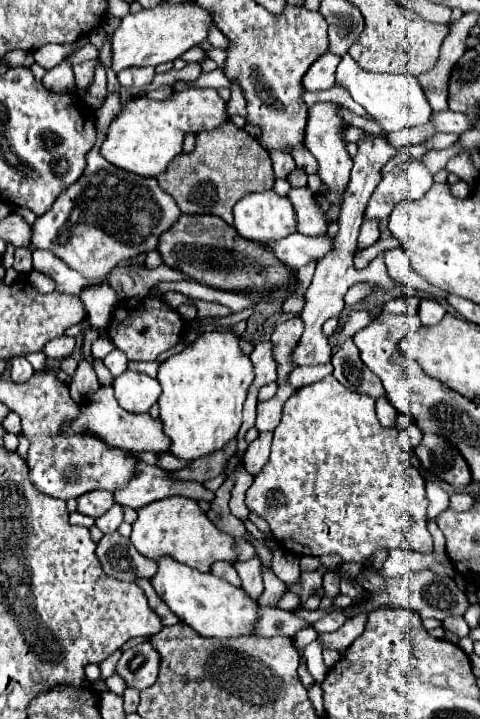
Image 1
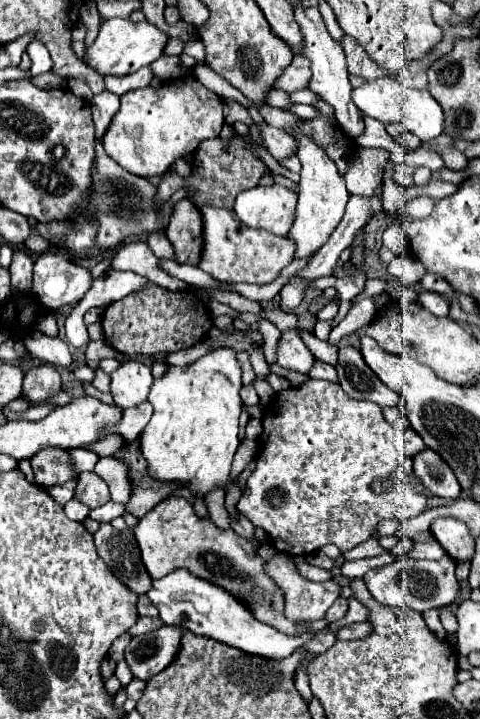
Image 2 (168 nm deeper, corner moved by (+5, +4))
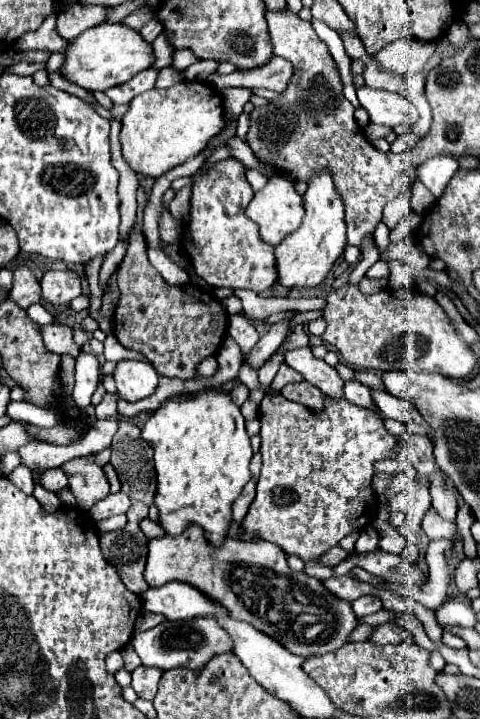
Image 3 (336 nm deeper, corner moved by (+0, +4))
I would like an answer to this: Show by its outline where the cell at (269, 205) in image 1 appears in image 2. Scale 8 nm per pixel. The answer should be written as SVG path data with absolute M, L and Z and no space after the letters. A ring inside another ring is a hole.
M271 185L243 191L237 195L233 209L245 225L285 237L293 225L295 203L295 191L281 185Z

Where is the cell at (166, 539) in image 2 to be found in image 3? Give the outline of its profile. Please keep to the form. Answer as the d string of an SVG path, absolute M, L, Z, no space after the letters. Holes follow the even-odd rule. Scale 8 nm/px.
M190 525L176 537L164 535L150 539L144 577L150 587L160 587L174 579L194 585L222 603L234 619L248 621L302 657L338 649L342 643L348 643L348 635L356 627L356 617L350 613L348 601L336 599L318 579L306 573L294 573L286 565L286 553L266 541L224 539L216 547L206 539L202 527Z

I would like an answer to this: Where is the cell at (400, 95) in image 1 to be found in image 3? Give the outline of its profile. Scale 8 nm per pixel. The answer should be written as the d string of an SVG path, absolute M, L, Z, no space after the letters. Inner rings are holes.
M360 87L358 91L360 105L368 111L370 121L386 127L398 127L398 125L414 125L418 121L416 107L406 107L406 101L402 95L384 91L384 89L372 89L372 87Z

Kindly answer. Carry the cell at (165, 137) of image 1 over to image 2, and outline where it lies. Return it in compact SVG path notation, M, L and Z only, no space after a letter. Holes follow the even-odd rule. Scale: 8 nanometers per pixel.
M185 75L173 83L125 93L121 97L121 109L103 137L107 155L129 173L147 179L165 173L179 157L193 153L201 141L219 137L225 123L221 97L191 77L193 75Z

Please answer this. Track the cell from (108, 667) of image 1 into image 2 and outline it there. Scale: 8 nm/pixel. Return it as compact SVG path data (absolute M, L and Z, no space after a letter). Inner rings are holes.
M124 633L119 636L112 644L108 656L114 659L116 662L119 662L123 659L123 653L128 647L131 641L131 636L128 633Z

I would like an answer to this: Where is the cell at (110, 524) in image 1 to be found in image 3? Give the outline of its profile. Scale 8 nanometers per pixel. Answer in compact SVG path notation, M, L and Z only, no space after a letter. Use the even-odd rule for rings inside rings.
M110 493L106 499L98 501L92 509L90 509L90 515L94 521L102 521L102 519L108 519L112 515L120 515L120 513L126 513L130 507L130 499L126 493Z

